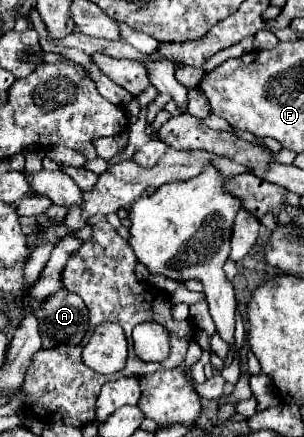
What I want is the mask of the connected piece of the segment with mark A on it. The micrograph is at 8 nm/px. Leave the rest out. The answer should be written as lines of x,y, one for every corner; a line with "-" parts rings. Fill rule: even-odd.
67,289
57,291
51,295
39,309
41,321
41,337
43,337
43,347
53,349
55,345
79,345
89,329
87,321
87,307
83,305
83,299
77,293
67,293

